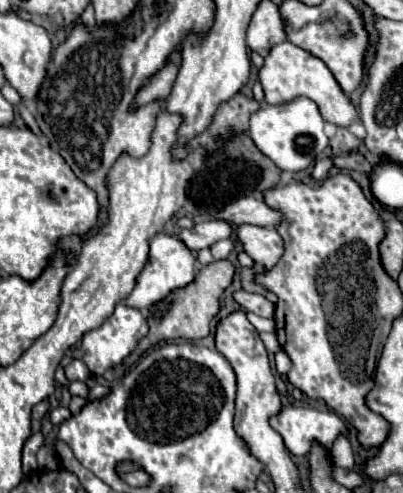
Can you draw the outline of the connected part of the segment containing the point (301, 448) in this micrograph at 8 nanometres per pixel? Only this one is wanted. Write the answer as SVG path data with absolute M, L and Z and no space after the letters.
M281 408L281 412L269 418L269 424L275 432L281 434L285 448L295 456L305 456L313 440L323 448L331 450L333 440L339 434L345 434L343 420L331 410L315 408Z

